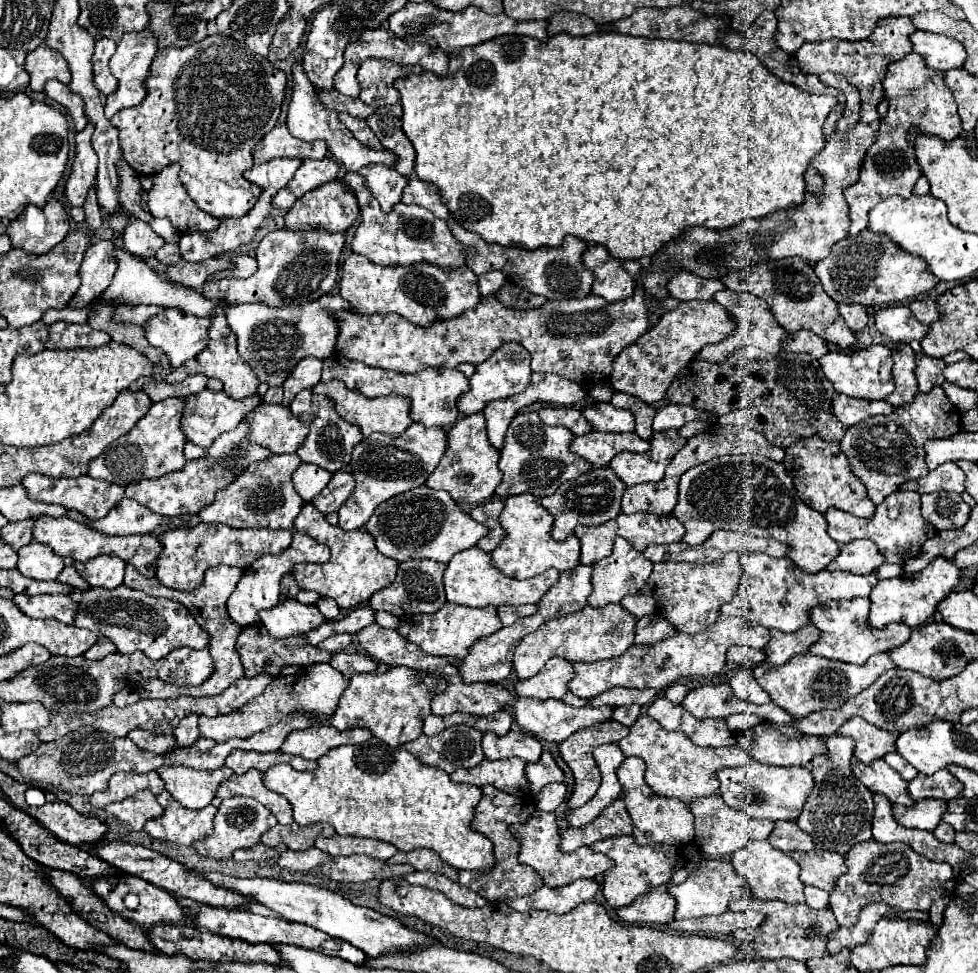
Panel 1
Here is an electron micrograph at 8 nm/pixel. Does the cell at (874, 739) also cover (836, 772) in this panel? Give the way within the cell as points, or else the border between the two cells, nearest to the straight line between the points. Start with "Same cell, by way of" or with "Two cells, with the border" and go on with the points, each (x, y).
Two cells, with the border (838, 733), (840, 736), (845, 736), (849, 739), (854, 740), (854, 760)

